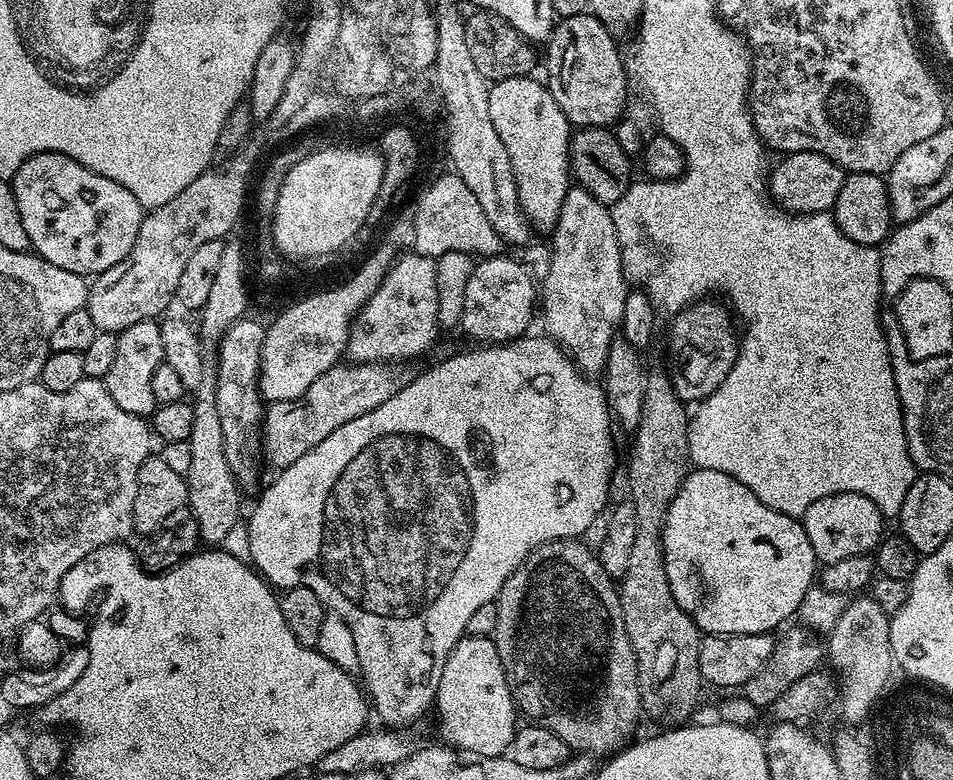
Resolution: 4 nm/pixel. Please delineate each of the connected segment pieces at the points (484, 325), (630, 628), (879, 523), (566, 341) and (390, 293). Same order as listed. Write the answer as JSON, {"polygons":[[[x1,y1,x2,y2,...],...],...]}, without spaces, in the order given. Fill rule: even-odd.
{"polygons":[[[497,254,473,263,470,282,466,282,466,306,462,306,459,327,484,346,518,340,529,331,532,307,538,304,538,288,516,260]],[[649,371,644,378,644,401,642,402,641,421,631,437,632,453,628,456,628,484,632,487,630,501,636,511,637,530,633,550,630,553,630,566,626,566,626,574,619,581,620,605,624,615,626,634,632,643,638,682,640,683,640,702,643,711,652,720,664,724,660,726,684,726,693,719,692,711,700,700,702,681,698,670,698,646,701,631,694,621,678,606,664,569,664,551,660,548,660,535,664,529,664,519,668,513,670,502,675,498,680,484,690,468,688,458,688,426,689,413,684,413,685,401,672,386,672,377,667,371]],[[839,492,830,498,818,498,802,518,806,538,814,546,814,554,821,565,842,562,842,558,869,555,885,535,886,518,876,503,862,494]],[[579,186,569,187,566,198,562,198,562,210,556,219,556,226,550,232,550,236,552,236,552,261,549,262,548,273,544,276,544,288,542,284,542,308,544,304,545,328,543,328,543,331,572,357,577,369,584,374,596,374,592,372,600,374,605,371,607,352,610,350,612,340,617,335,622,310,626,306,626,298,630,291,624,274,624,264,622,259,620,260,620,236,616,233,616,220,608,212,611,212,609,205,598,202,598,198,594,198,594,194,590,194,585,188]],[[415,250,409,253,393,263,378,290,374,290,372,297,356,313,348,332,346,356,349,361,357,364,408,362,404,360,430,351,432,343,433,348,437,343,436,332,440,323,436,261]]]}

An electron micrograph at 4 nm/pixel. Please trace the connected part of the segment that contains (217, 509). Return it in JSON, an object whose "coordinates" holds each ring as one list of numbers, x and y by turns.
{"coordinates":[[206,370,200,376,198,386,194,390,196,400,191,401,194,410,194,430,190,430,188,445,190,446,190,470,188,481,187,507,191,508,198,522,201,541,208,546,223,545,226,534,230,533,240,517,240,495,236,479,232,477,230,466,224,453,222,438,222,422,218,418,218,402,216,401,216,374]]}

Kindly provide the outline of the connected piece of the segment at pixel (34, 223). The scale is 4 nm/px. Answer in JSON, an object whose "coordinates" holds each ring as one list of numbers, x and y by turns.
{"coordinates":[[57,152,26,158,10,183,31,251,85,278,110,270,128,257,146,215,126,186,118,186,118,182,110,182,110,178,102,178,102,174,94,174,74,158]]}

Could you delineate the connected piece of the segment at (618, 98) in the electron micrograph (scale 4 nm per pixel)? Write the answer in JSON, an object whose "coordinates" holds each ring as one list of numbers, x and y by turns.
{"coordinates":[[583,12,555,21,548,47,546,83,554,102,566,114,569,125,580,128,608,128,625,115,630,72,613,35,598,17]]}

